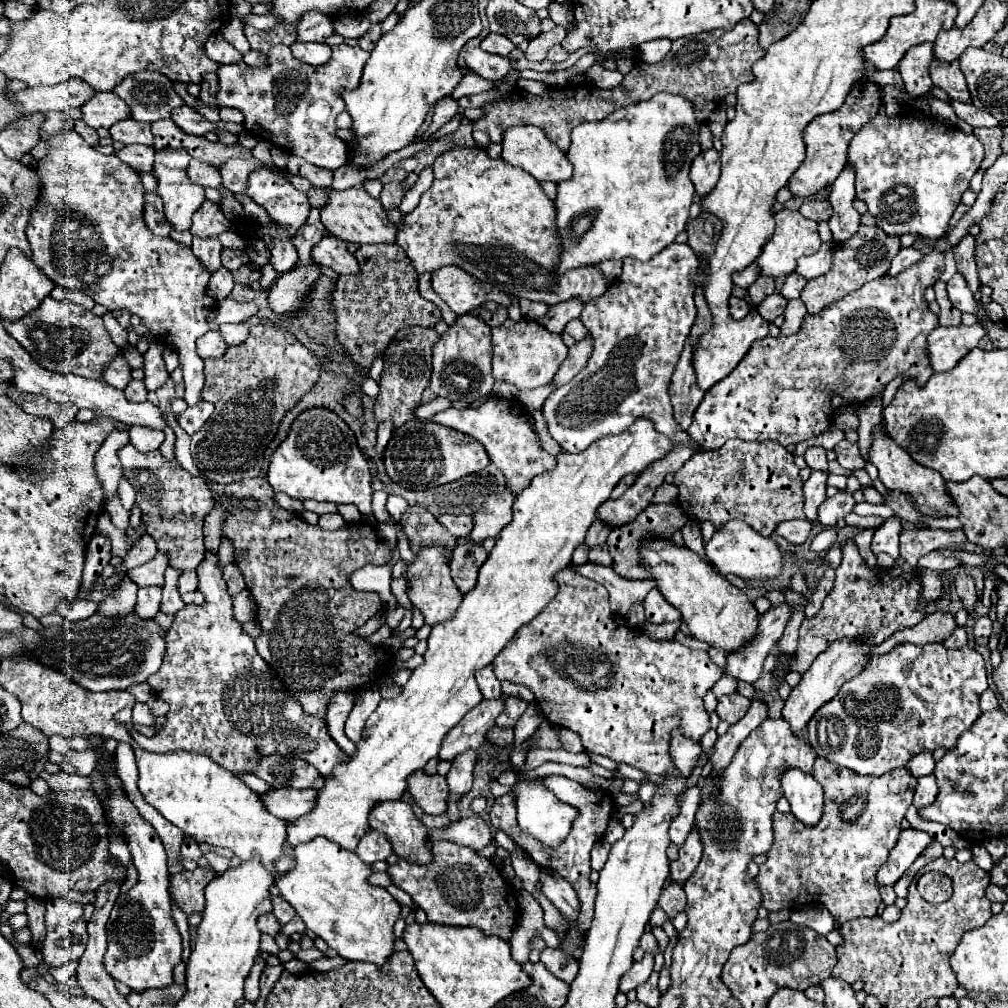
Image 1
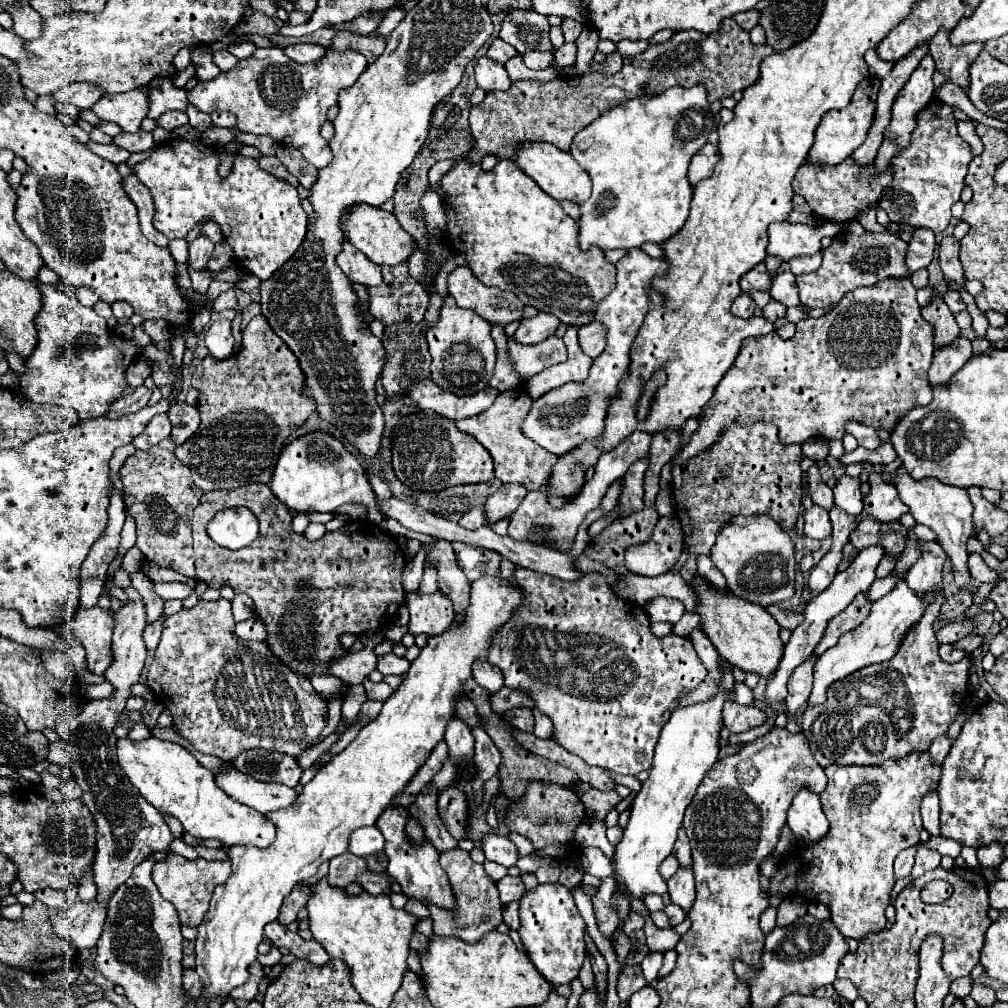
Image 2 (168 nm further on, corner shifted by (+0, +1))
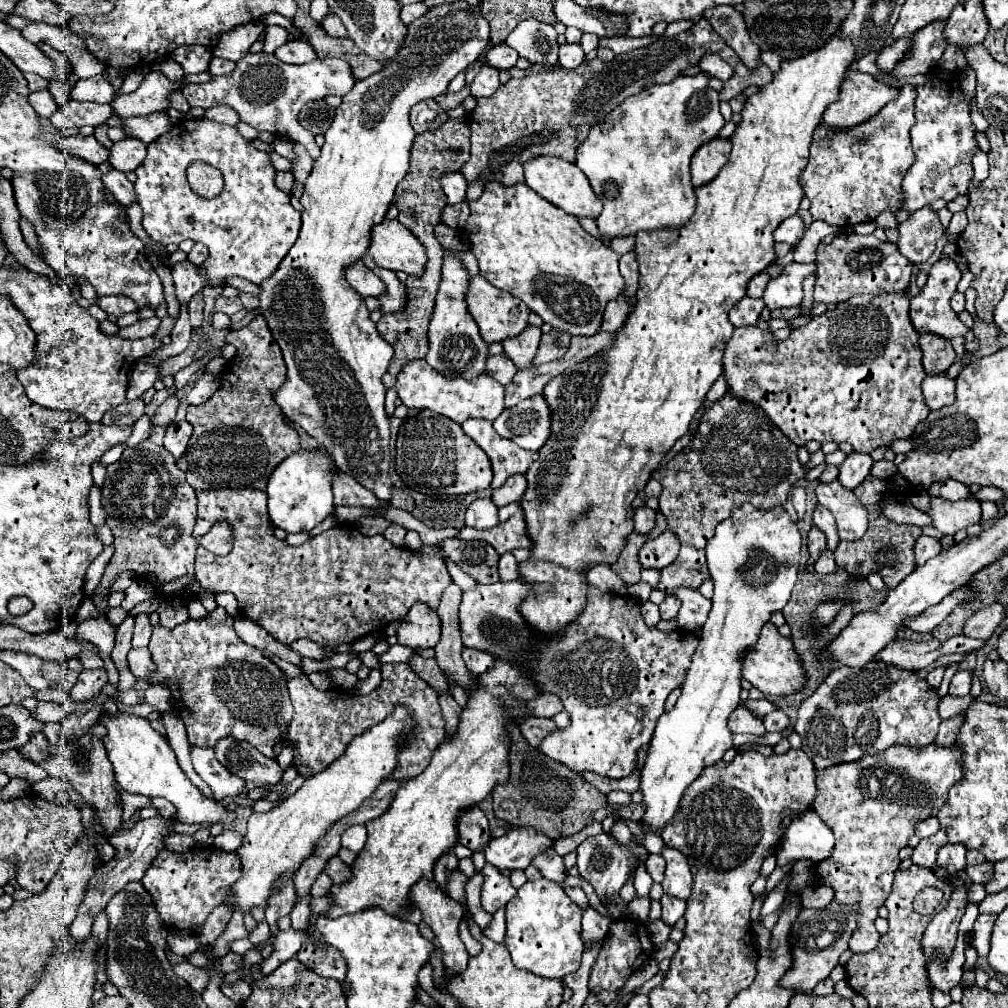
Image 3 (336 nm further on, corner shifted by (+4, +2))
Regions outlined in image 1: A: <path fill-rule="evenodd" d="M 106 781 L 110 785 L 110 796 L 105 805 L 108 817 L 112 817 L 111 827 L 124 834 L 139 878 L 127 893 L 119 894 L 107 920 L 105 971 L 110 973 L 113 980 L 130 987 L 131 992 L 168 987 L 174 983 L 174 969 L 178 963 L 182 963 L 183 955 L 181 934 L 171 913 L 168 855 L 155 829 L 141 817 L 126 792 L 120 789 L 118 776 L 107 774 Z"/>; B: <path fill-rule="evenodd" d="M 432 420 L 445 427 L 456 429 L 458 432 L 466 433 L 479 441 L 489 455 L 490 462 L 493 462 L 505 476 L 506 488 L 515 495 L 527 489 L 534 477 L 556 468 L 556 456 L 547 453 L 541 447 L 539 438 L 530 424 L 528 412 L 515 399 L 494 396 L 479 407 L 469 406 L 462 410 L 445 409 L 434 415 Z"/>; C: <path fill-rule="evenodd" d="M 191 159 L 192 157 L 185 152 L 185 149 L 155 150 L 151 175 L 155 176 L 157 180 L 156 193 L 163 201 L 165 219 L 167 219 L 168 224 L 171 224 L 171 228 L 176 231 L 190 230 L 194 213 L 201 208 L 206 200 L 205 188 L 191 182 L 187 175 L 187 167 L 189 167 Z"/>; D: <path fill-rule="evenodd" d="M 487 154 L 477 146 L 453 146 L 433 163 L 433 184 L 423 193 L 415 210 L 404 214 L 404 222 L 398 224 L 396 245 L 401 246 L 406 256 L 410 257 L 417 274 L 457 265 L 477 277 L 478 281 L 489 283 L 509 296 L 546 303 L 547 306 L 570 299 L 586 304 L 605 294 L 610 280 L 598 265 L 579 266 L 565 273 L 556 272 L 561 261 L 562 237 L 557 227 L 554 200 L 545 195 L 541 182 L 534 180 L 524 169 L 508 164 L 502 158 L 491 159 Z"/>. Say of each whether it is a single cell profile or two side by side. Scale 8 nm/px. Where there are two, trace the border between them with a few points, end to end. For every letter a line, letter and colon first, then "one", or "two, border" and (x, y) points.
A: one
B: one
C: one
D: one

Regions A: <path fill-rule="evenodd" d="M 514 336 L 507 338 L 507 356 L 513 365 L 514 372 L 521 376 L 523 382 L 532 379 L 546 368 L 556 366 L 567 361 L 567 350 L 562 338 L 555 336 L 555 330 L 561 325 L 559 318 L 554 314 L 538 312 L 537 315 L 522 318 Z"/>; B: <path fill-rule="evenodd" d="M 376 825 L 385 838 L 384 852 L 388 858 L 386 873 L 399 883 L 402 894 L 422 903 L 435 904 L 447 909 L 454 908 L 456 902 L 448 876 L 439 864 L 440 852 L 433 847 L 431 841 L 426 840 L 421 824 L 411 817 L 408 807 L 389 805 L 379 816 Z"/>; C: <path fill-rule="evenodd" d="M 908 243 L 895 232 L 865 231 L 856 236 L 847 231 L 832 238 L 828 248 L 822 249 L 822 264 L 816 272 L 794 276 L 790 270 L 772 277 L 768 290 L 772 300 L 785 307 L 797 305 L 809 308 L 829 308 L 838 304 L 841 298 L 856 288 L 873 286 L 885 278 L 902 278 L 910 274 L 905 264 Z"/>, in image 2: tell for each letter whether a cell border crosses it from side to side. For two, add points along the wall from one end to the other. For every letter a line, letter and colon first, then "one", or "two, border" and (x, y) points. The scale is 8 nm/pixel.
A: two, border (554, 335), (549, 335), (535, 343), (522, 343), (513, 337)
B: two, border (411, 817), (406, 824), (406, 832), (416, 842), (422, 841), (425, 838)
C: two, border (796, 277), (795, 282), (800, 304)

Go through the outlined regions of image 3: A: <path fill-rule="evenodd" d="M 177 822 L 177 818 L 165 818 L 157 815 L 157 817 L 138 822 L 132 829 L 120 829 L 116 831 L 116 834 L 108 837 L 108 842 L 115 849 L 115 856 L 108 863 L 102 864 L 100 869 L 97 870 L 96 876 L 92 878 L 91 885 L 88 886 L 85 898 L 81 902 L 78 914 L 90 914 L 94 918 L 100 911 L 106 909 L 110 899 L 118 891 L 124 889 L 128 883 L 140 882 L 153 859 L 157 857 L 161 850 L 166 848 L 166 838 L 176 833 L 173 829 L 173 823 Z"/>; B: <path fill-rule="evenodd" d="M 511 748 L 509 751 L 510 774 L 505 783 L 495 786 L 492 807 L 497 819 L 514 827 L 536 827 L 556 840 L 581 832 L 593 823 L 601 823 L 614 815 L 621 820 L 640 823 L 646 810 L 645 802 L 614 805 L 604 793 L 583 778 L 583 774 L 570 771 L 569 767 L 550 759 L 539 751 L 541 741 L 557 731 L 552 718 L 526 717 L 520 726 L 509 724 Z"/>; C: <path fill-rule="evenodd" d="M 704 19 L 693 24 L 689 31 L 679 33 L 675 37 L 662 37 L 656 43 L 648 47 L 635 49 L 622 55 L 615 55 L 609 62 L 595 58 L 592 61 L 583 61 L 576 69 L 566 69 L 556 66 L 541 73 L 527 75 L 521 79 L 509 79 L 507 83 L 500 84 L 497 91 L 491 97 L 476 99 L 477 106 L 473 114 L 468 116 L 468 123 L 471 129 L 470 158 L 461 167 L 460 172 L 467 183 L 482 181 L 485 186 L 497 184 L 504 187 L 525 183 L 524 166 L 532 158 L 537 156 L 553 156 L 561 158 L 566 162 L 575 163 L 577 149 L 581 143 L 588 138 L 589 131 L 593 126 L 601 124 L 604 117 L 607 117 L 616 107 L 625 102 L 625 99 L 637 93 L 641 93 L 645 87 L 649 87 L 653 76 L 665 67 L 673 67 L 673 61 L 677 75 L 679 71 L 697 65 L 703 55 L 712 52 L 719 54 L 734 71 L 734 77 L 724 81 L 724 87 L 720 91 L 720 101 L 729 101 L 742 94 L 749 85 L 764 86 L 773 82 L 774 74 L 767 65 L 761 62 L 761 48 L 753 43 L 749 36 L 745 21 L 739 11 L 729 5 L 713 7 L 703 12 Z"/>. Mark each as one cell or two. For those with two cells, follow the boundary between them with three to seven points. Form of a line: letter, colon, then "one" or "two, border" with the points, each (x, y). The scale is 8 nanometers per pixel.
A: one
B: two, border (520, 726), (519, 729), (522, 736), (533, 747), (537, 748)
C: two, border (704, 19), (749, 69), (755, 69), (760, 61)

